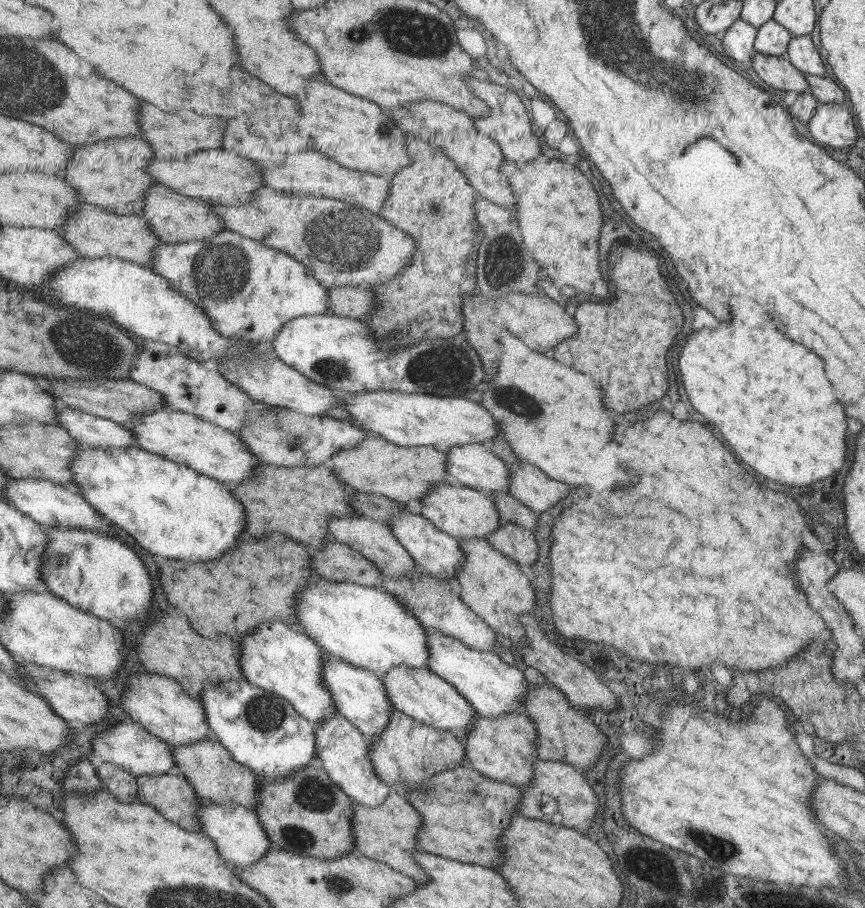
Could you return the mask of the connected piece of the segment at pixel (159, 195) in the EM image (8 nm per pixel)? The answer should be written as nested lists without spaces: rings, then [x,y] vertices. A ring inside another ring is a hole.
[[[153,184],[143,198],[141,219],[152,228],[152,231],[163,243],[195,241],[210,238],[225,226],[214,214],[212,206],[203,199],[186,197],[173,192],[167,186]]]

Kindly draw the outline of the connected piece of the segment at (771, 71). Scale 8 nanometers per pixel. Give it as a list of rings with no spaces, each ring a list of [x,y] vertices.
[[[755,52],[748,65],[770,88],[797,93],[809,88],[804,73],[791,66],[784,56],[767,56]]]

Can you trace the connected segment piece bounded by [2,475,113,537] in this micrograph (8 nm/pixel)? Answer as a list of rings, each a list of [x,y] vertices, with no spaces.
[[[8,475],[6,488],[4,488],[2,496],[7,504],[23,511],[35,522],[41,524],[43,528],[47,526],[68,526],[68,528],[82,528],[83,530],[92,530],[97,534],[113,536],[111,534],[111,526],[101,518],[101,514],[79,492],[59,484],[53,484],[50,480],[43,480],[42,478],[34,478],[33,480],[12,478]]]

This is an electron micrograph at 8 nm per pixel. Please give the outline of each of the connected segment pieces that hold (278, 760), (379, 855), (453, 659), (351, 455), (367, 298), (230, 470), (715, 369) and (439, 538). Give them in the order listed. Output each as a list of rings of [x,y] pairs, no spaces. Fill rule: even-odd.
[[[245,680],[225,681],[213,684],[206,684],[200,692],[197,700],[202,704],[206,714],[208,724],[213,736],[218,742],[229,751],[232,758],[243,766],[249,767],[256,775],[265,779],[275,779],[287,777],[299,768],[317,764],[315,751],[316,732],[314,723],[292,709],[287,699],[279,695],[263,690]]]
[[[390,792],[379,806],[365,806],[353,801],[350,813],[355,852],[367,858],[385,863],[401,874],[409,875],[416,882],[426,882],[426,872],[414,859],[417,846],[416,834],[420,832],[422,814],[405,798]]]
[[[431,629],[425,630],[425,645],[430,652],[427,669],[438,678],[452,683],[457,692],[473,706],[477,715],[497,718],[512,710],[523,710],[522,702],[528,692],[528,682],[525,681],[521,670],[502,663],[494,652],[468,647],[455,638]]]
[[[365,436],[354,448],[341,450],[330,458],[332,473],[345,486],[365,494],[381,494],[403,504],[410,498],[419,499],[436,482],[446,480],[446,454],[430,446],[397,446],[379,436]]]
[[[352,286],[330,287],[329,313],[354,319],[368,316],[376,308],[376,300],[371,288]]]
[[[162,407],[157,411],[143,411],[126,426],[134,436],[137,448],[192,467],[194,471],[208,475],[229,488],[235,488],[242,480],[252,476],[258,463],[261,463],[246,444],[241,442],[237,432],[222,429],[193,414]]]
[[[725,324],[717,330],[701,328],[689,336],[679,352],[681,384],[691,406],[717,426],[731,450],[755,472],[769,480],[809,486],[821,478],[833,476],[845,466],[845,414],[837,402],[831,384],[823,374],[823,362],[805,346],[793,344],[785,334],[743,334],[739,326],[729,334]]]
[[[410,512],[402,513],[393,517],[389,523],[388,528],[393,536],[409,553],[414,564],[422,568],[423,572],[430,574],[433,578],[438,578],[438,580],[456,578],[456,572],[464,560],[464,552],[461,550],[458,539],[435,528],[423,515],[413,515]]]

